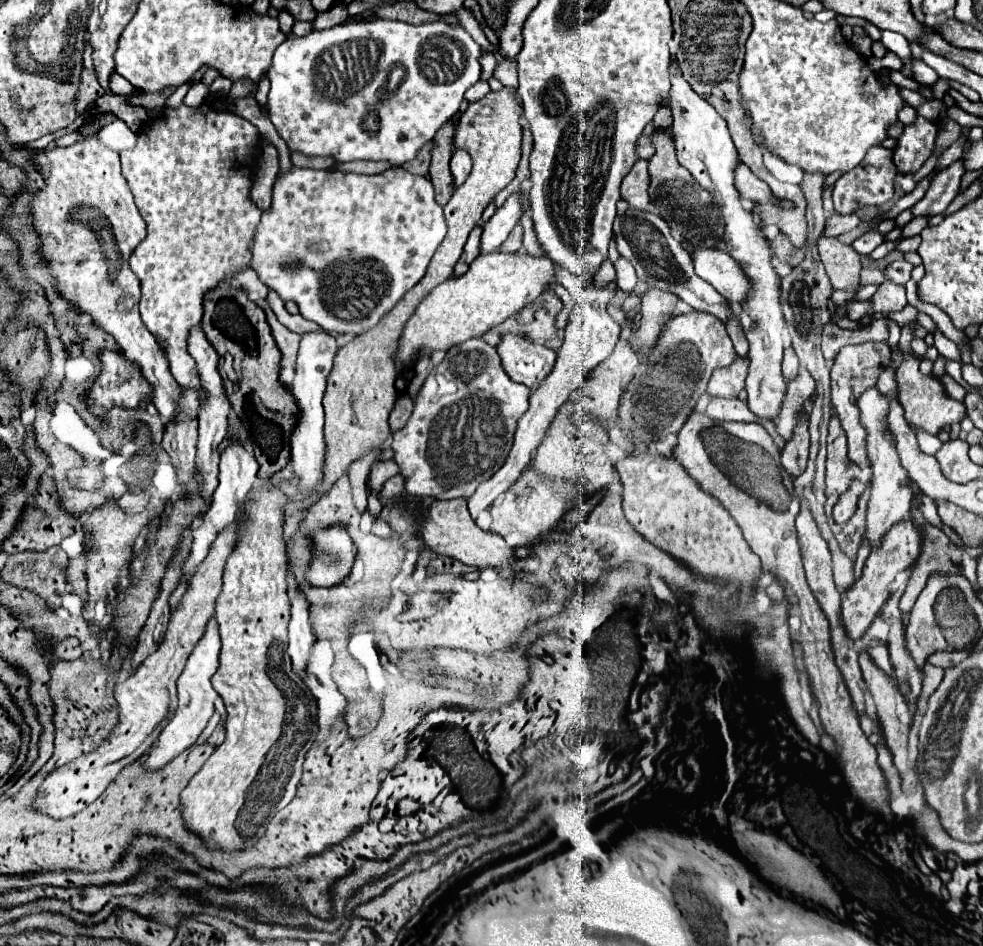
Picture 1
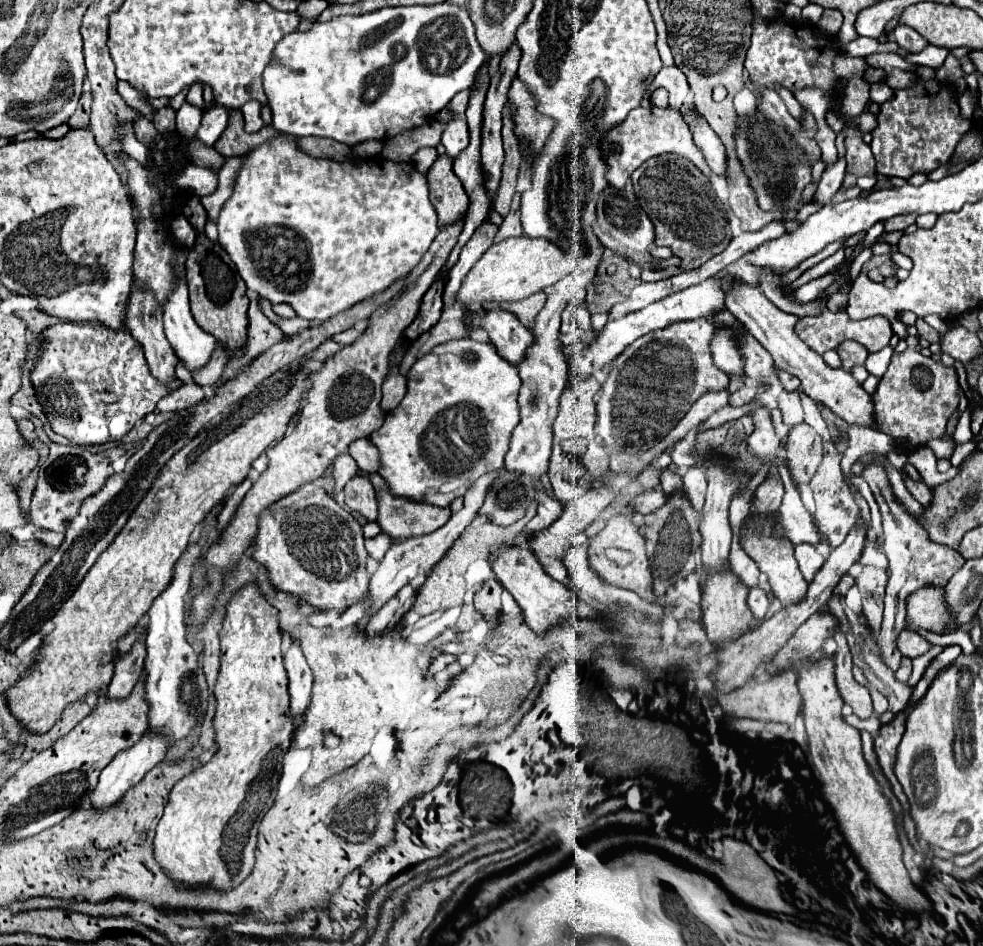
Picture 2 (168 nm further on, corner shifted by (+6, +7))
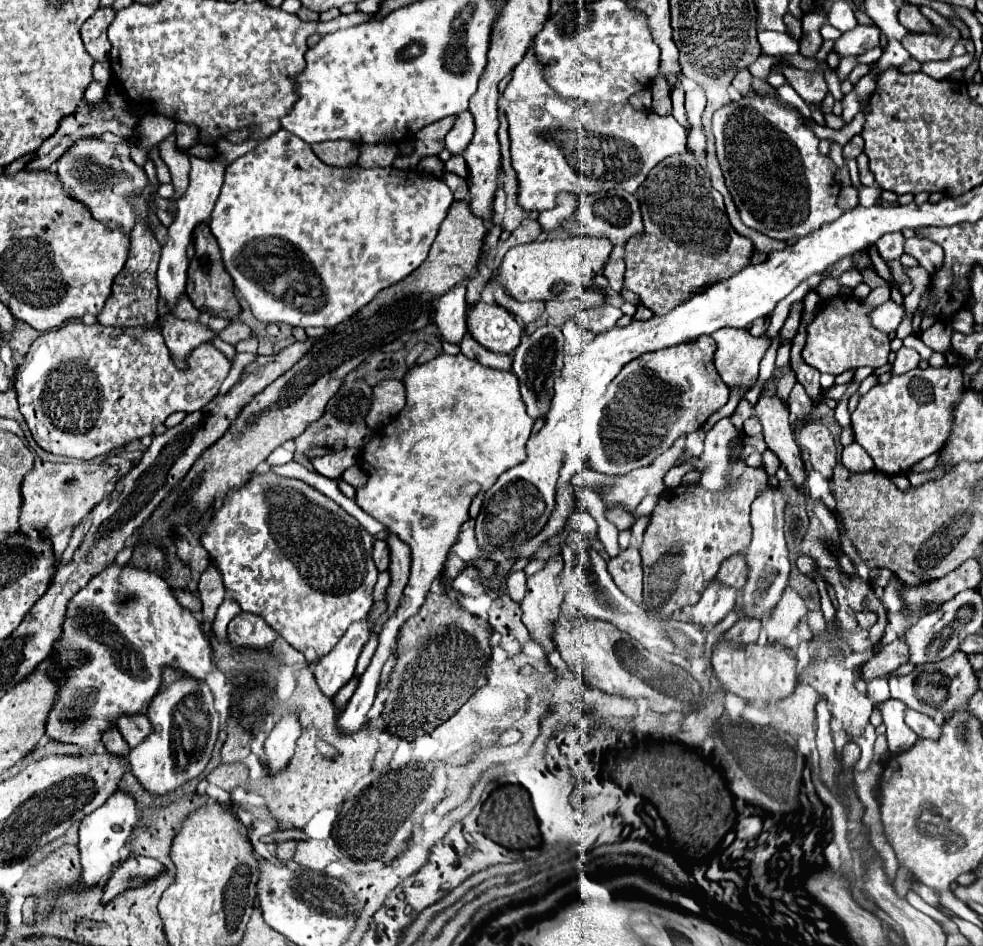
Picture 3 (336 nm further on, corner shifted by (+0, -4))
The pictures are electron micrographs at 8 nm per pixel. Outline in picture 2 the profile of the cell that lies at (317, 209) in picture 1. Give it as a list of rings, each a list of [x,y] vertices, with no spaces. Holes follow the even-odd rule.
[[[278,134],[270,140],[266,140],[264,144],[252,148],[242,158],[242,164],[240,164],[238,174],[234,178],[234,192],[222,204],[216,226],[218,226],[218,242],[222,244],[222,248],[228,252],[228,256],[236,264],[236,270],[242,276],[242,280],[246,282],[248,290],[256,292],[258,296],[266,298],[272,304],[278,304],[278,302],[290,304],[300,318],[324,322],[324,320],[328,320],[340,312],[344,312],[346,308],[386,290],[398,278],[404,278],[406,274],[410,274],[412,268],[420,262],[420,258],[424,256],[424,252],[430,248],[432,240],[438,234],[438,216],[436,216],[436,212],[430,204],[430,198],[428,198],[428,180],[424,174],[420,174],[414,168],[414,164],[410,164],[410,162],[398,164],[392,160],[366,160],[366,158],[350,158],[344,162],[314,158],[314,156],[304,154],[296,146],[294,136]]]

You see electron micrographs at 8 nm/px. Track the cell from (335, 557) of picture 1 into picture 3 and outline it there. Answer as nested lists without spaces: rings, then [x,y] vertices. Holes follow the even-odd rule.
[[[270,471],[266,473],[254,473],[250,483],[246,483],[240,489],[234,489],[232,495],[228,493],[224,499],[224,505],[220,511],[216,511],[212,515],[212,523],[206,527],[206,535],[200,539],[200,543],[206,547],[206,551],[210,553],[210,559],[218,565],[218,569],[222,571],[222,579],[228,591],[234,593],[234,601],[238,601],[238,605],[242,607],[242,611],[248,613],[256,613],[260,617],[266,619],[266,623],[280,631],[282,637],[294,645],[296,649],[304,651],[306,647],[314,647],[318,651],[318,655],[326,655],[344,635],[344,631],[350,627],[350,623],[360,621],[368,615],[370,607],[372,607],[372,591],[376,585],[376,577],[378,577],[378,569],[372,561],[372,545],[374,545],[374,537],[352,517],[348,515],[342,507],[338,507],[332,499],[328,499],[326,495],[322,495],[320,491],[312,489],[310,485],[296,481],[296,479],[284,479],[278,477]]]

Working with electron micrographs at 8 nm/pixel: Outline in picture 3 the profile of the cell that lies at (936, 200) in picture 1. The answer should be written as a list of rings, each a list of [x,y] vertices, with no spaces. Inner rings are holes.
[[[888,233],[884,235],[884,239],[880,239],[880,243],[876,243],[880,257],[888,263],[894,259],[900,259],[900,255],[904,253],[904,235],[902,233]]]

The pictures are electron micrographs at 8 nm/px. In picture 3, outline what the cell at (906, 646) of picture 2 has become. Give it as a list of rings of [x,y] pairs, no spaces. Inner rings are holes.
[[[896,639],[888,645],[884,645],[870,661],[866,661],[862,665],[862,679],[868,683],[874,677],[892,673],[894,669],[898,669],[900,665],[904,665],[908,661],[910,661],[908,645],[902,639]]]

